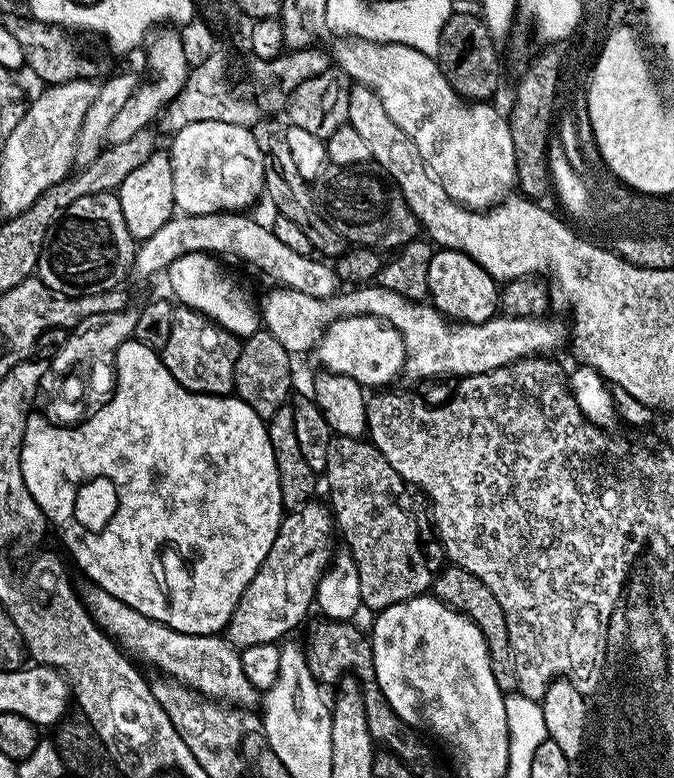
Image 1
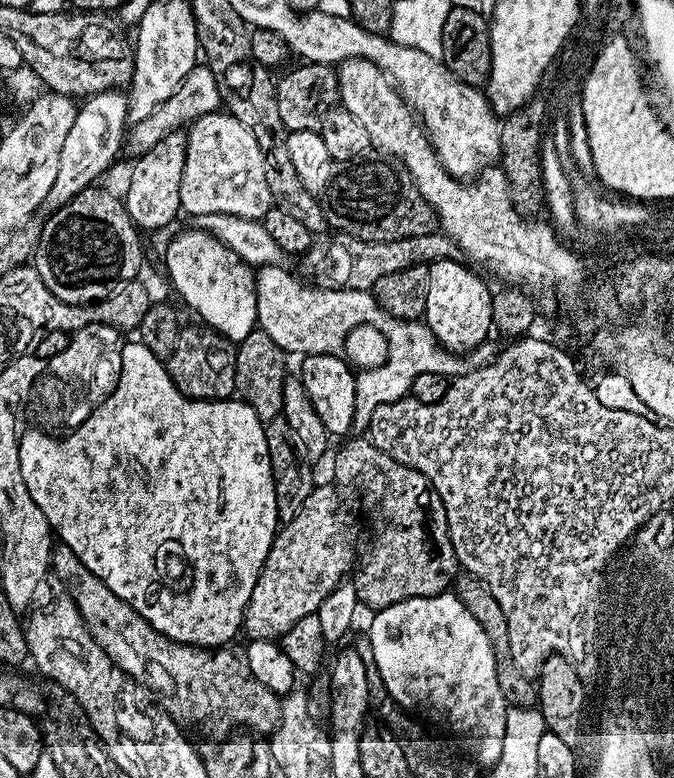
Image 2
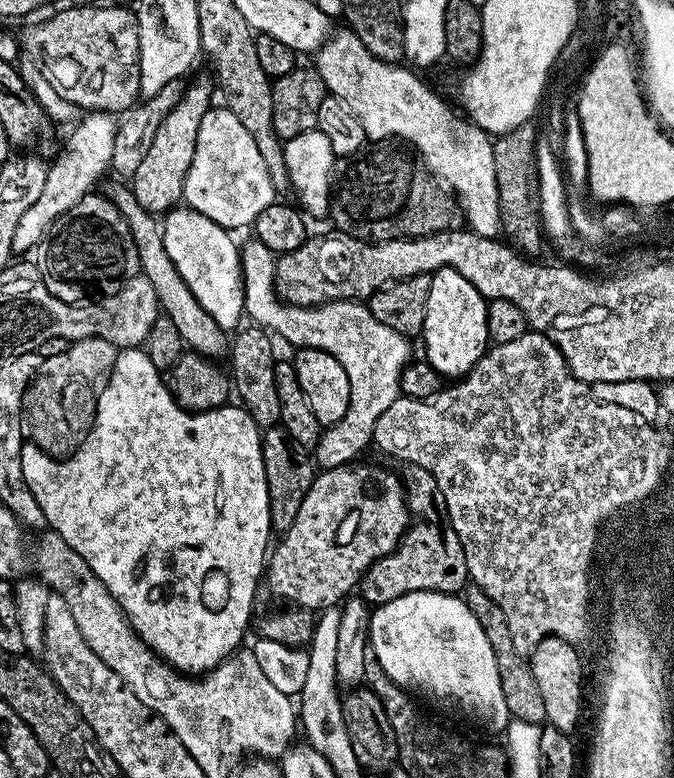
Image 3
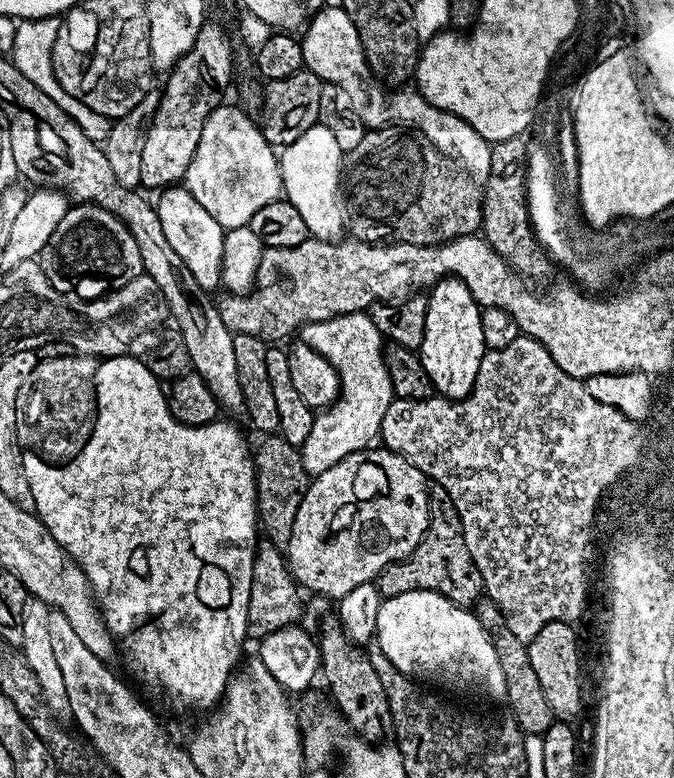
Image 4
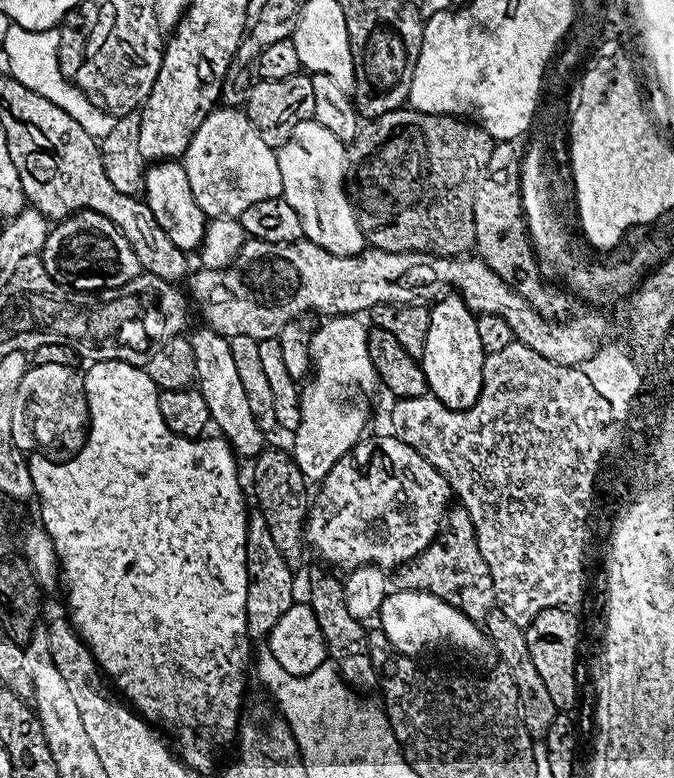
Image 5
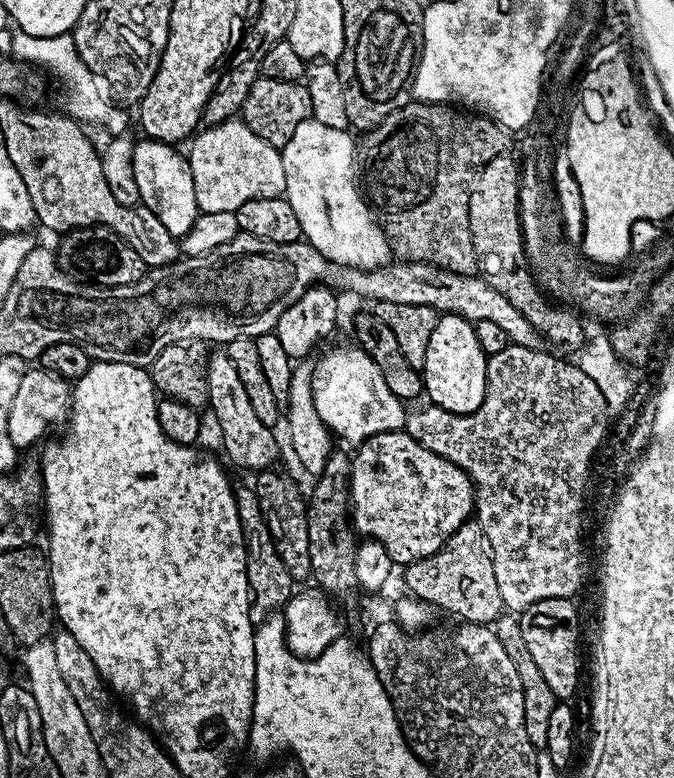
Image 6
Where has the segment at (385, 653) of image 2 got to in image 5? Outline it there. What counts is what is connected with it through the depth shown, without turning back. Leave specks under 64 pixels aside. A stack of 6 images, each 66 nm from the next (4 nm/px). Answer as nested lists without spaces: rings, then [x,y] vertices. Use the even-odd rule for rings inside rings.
[[[393,591],[381,604],[379,620],[385,638],[402,656],[419,657],[423,648],[432,648],[435,644],[461,648],[464,652],[480,652],[484,644],[486,648],[485,629],[477,621],[466,618],[466,614],[454,610],[454,606],[442,602],[442,598],[434,598],[434,594]]]

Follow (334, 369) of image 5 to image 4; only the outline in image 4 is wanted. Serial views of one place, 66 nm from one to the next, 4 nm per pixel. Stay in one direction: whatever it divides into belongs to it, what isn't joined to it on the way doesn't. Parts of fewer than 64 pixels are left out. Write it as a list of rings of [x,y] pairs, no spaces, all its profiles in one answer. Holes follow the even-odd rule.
[[[351,312],[332,319],[311,321],[301,325],[298,336],[301,343],[322,354],[334,366],[342,389],[341,396],[332,403],[332,407],[313,419],[310,438],[299,445],[309,477],[315,478],[330,470],[330,466],[338,466],[342,458],[369,447],[379,437],[382,418],[386,418],[386,410],[394,397],[382,346],[384,337],[374,326],[369,313]]]

